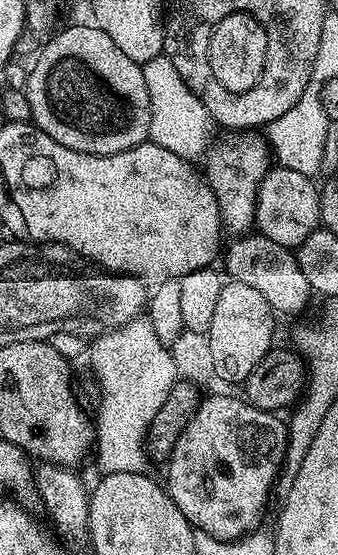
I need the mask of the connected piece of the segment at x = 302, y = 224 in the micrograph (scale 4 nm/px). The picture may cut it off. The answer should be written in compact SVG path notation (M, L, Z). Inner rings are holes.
M283 168L269 169L260 185L260 195L256 201L255 229L264 234L274 244L297 248L310 236L320 221L320 190L313 179L302 172Z

